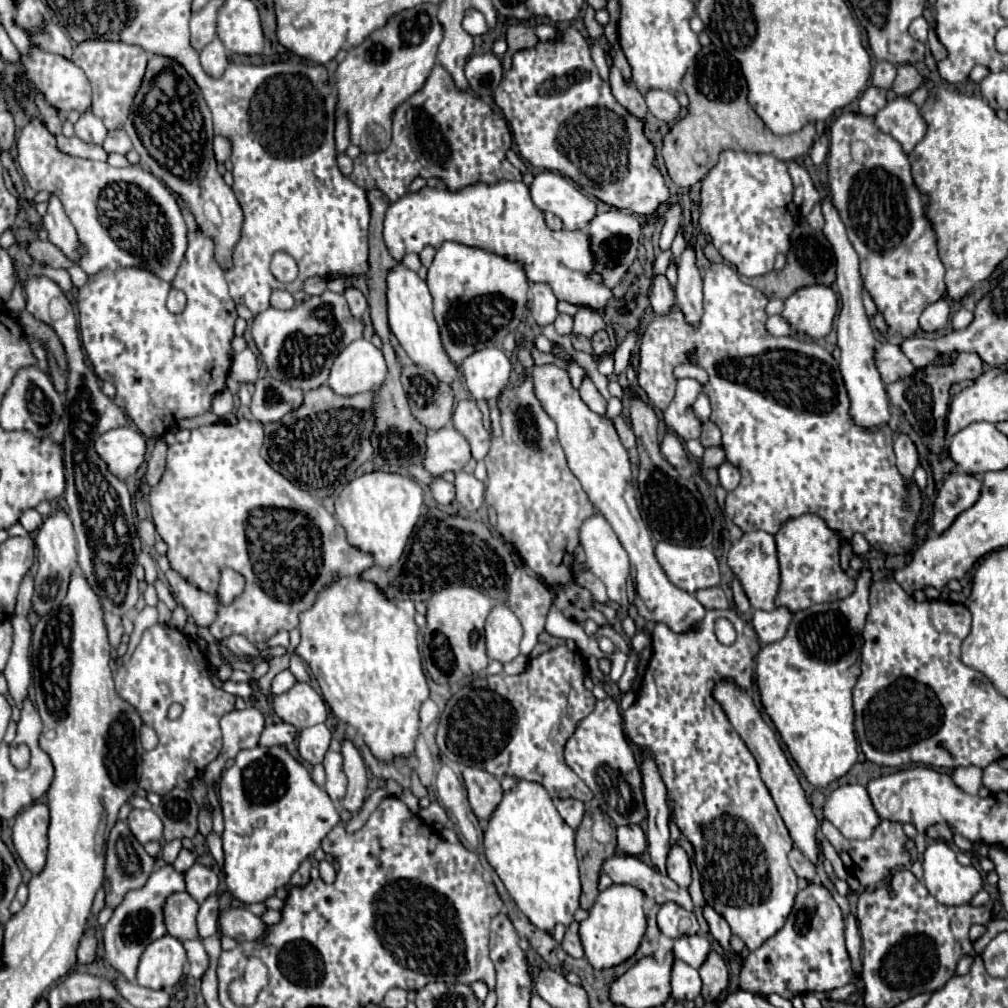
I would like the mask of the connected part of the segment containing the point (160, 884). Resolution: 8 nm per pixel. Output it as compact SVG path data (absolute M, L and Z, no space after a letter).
M172 866L156 868L142 888L126 894L124 902L114 910L110 922L102 930L104 958L128 982L136 982L136 968L138 968L138 960L140 960L140 954L144 952L144 948L152 940L166 934L164 922L162 922L162 904L172 892L180 892L180 890L184 890L184 876L180 872L176 872Z

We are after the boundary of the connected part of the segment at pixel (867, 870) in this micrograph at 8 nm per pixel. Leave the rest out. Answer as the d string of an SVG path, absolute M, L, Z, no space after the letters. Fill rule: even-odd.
M828 820L822 822L820 830L822 830L824 838L836 848L836 852L840 854L844 866L848 866L848 872L850 872L852 876L856 876L858 882L860 882L864 888L874 888L874 886L878 886L880 882L884 882L894 870L898 870L898 868L902 868L902 866L910 866L910 856L908 856L906 850L904 850L906 834L904 834L900 822L880 820L878 828L872 832L872 836L870 836L866 842L844 838Z

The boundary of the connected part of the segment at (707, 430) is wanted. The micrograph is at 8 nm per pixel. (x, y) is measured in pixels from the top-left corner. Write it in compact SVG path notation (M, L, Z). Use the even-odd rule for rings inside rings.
M711 420L703 423L700 440L704 446L722 446L721 437L720 429Z

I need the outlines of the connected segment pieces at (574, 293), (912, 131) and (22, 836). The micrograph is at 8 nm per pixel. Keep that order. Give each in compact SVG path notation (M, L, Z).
M496 182L496 184L472 184L460 190L448 190L448 188L422 188L418 192L408 192L406 196L398 198L392 208L386 212L384 220L384 242L392 258L398 262L406 254L420 254L424 246L438 248L446 240L456 240L466 246L484 248L496 254L506 256L508 260L520 260L524 264L524 270L528 274L530 282L550 282L554 294L558 300L568 300L578 306L588 306L594 310L604 310L608 300L612 298L612 290L604 288L600 284L600 276L592 274L592 252L590 242L584 232L570 232L560 230L554 232L546 226L544 214L534 206L528 194L528 186L524 182Z
M896 96L876 116L876 126L898 140L908 154L918 140L926 134L926 120L922 120L920 108L908 96Z
M32 804L24 808L13 827L14 848L20 860L32 874L38 874L46 864L46 846L48 846L48 806Z

